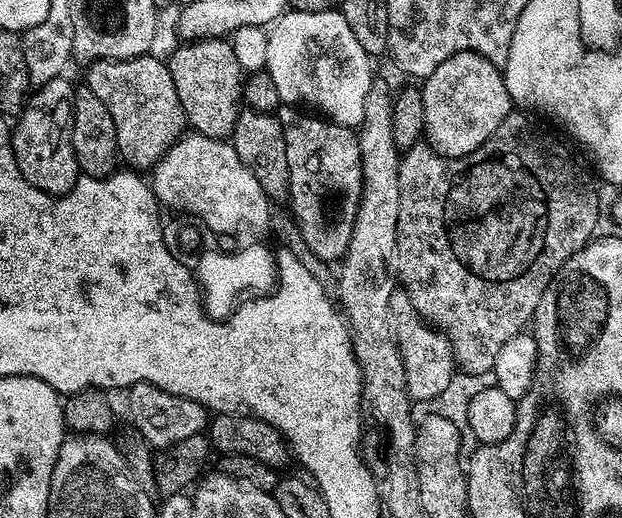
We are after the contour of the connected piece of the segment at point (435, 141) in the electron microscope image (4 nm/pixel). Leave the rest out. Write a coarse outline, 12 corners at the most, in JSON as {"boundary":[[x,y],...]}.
{"boundary":[[457,53],[421,82],[424,137],[463,157],[504,123],[503,70]]}

